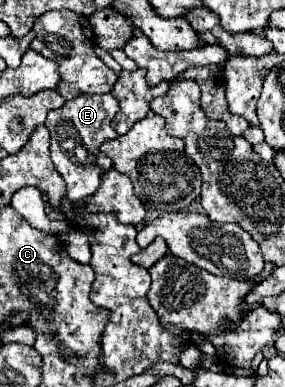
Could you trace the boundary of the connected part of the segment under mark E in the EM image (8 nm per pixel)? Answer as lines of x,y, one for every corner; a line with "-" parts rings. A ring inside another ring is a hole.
76,95
66,101
60,109
48,111
46,127
50,131
50,155
54,167
66,181
68,197
72,203
80,205
86,197
90,197
100,183
100,173
112,167
112,159
100,151
100,145
106,139
116,139
118,133
110,127
114,115
118,113
118,101
108,95

